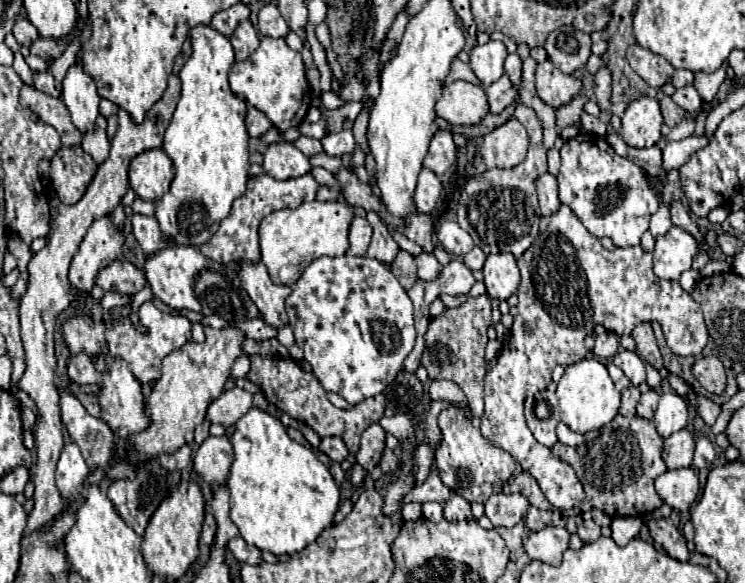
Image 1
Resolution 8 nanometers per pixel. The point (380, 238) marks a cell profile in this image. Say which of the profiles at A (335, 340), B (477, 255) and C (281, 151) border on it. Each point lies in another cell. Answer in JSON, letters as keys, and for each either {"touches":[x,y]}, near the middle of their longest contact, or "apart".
{"A":{"touches":[378,260]},"B":"apart","C":"apart"}

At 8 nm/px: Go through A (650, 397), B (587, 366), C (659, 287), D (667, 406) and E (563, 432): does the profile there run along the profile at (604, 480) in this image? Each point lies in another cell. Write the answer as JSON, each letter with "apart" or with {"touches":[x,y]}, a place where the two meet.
{"A":{"touches":[643,417]},"B":{"touches":[601,426]},"C":{"touches":[573,470]},"D":{"touches":[656,429]},"E":{"touches":[570,445]}}

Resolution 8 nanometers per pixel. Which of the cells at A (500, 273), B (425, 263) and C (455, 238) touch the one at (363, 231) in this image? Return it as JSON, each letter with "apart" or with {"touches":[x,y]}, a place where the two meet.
{"A":"apart","B":"apart","C":"apart"}

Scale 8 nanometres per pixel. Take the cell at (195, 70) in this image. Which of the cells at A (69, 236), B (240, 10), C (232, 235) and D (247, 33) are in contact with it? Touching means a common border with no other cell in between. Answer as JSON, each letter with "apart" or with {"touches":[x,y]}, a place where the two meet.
{"A":{"touches":[179,92]},"B":{"touches":[218,31]},"C":{"touches":[229,214]},"D":{"touches":[232,48]}}

